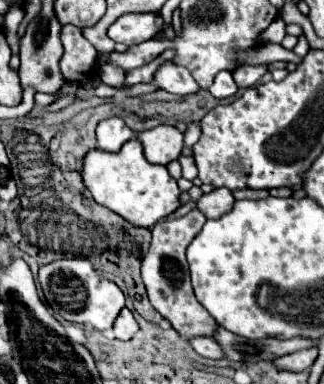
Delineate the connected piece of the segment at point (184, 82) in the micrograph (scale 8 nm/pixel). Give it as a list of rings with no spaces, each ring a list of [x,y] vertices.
[[[166,60],[158,66],[158,70],[154,72],[154,82],[158,84],[158,88],[168,90],[168,92],[178,94],[178,96],[194,94],[200,90],[198,84],[194,82],[192,74],[186,68],[172,64],[170,60]]]

